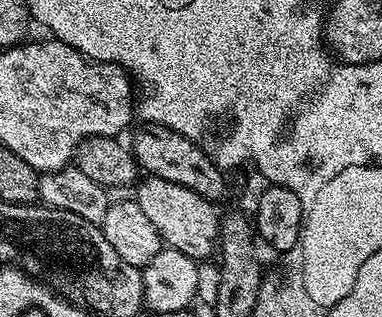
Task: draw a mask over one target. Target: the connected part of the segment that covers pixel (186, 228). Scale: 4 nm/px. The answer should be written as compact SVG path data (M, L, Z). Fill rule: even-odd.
M147 175L134 186L133 192L135 192L133 200L139 204L141 212L152 221L153 227L157 227L164 246L189 255L197 263L206 262L210 258L207 256L216 252L219 244L221 217L218 212L215 214L216 206L212 202L206 201L201 195L197 195L197 191L189 191L189 187L181 187L181 183L169 183L169 179L157 179Z

